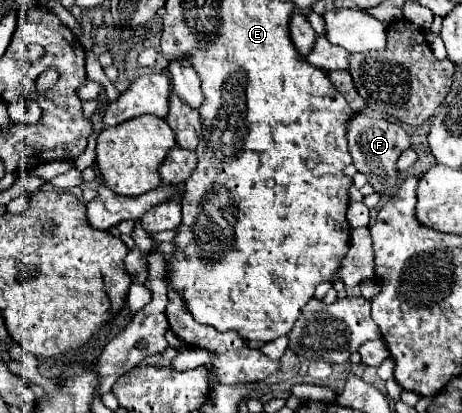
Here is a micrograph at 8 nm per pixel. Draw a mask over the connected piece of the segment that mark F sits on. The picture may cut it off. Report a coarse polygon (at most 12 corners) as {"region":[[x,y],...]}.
{"region":[[356,113],[348,123],[354,167],[376,193],[396,187],[410,147],[402,125]]}

